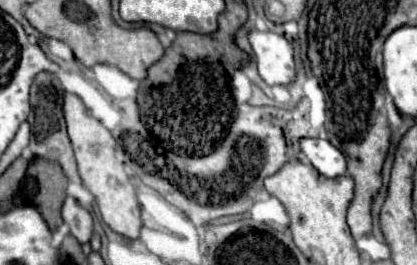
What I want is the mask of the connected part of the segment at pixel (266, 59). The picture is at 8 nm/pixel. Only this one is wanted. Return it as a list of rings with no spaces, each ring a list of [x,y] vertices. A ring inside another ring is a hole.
[[[253,30],[249,42],[255,52],[259,74],[269,86],[287,86],[295,82],[295,52],[287,38],[275,32]]]

